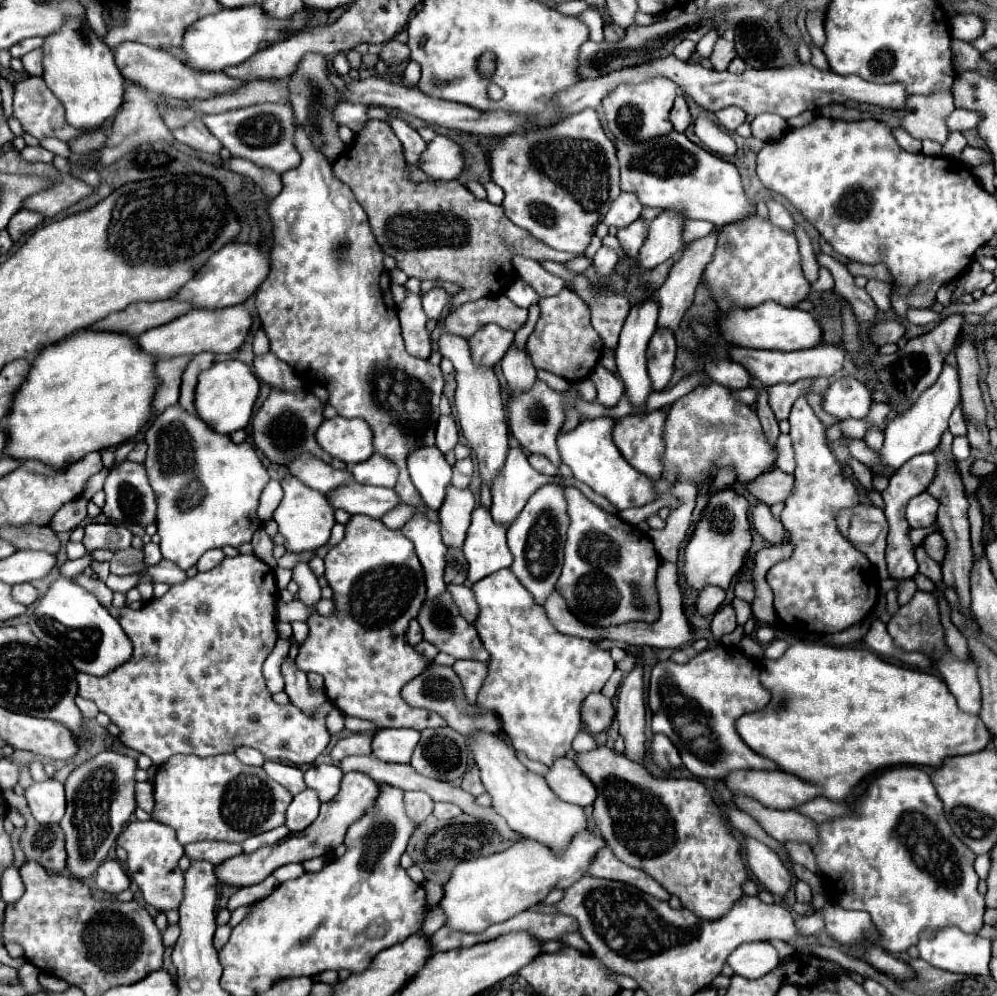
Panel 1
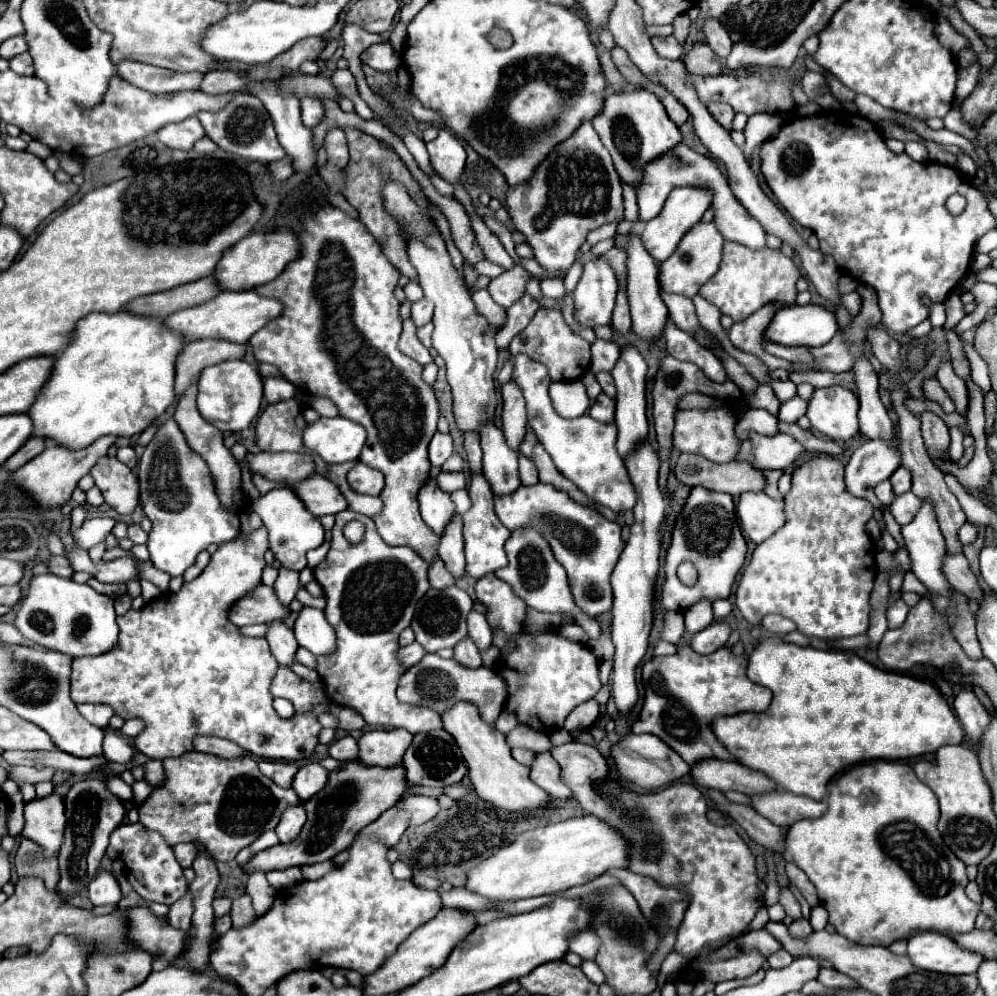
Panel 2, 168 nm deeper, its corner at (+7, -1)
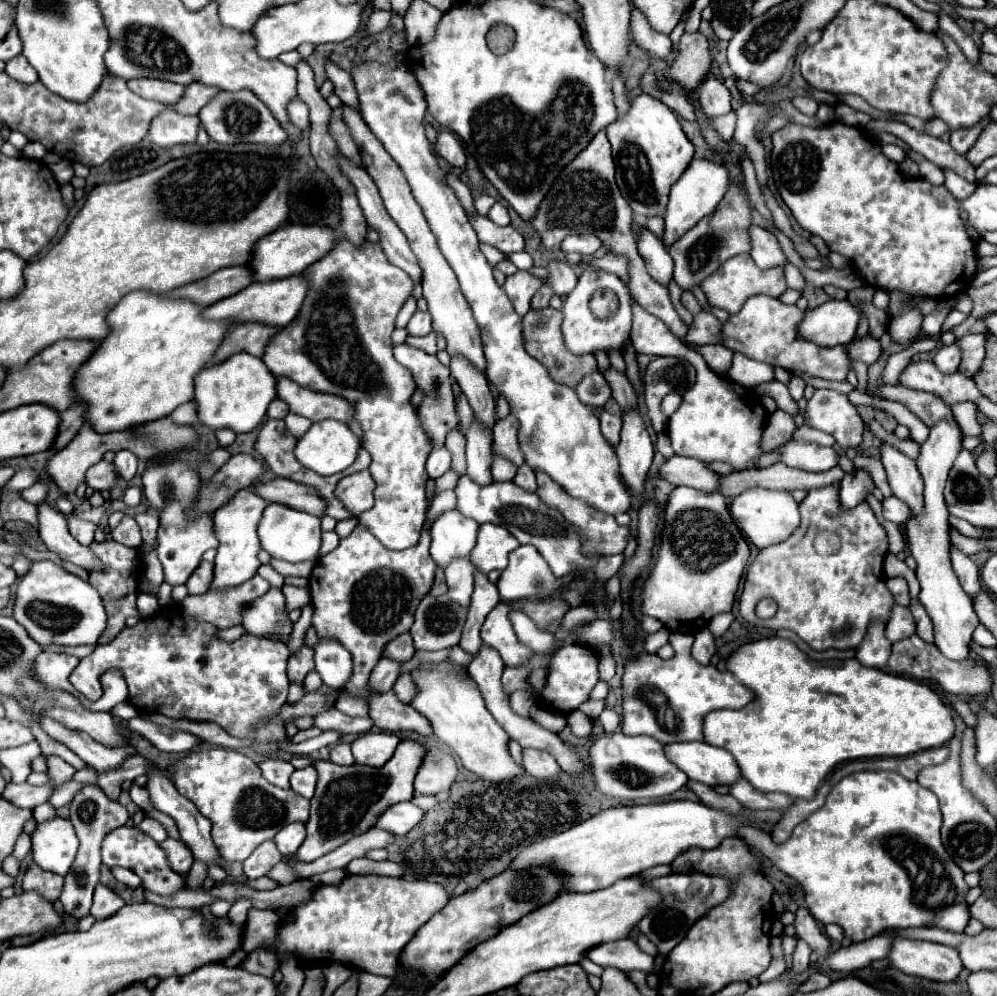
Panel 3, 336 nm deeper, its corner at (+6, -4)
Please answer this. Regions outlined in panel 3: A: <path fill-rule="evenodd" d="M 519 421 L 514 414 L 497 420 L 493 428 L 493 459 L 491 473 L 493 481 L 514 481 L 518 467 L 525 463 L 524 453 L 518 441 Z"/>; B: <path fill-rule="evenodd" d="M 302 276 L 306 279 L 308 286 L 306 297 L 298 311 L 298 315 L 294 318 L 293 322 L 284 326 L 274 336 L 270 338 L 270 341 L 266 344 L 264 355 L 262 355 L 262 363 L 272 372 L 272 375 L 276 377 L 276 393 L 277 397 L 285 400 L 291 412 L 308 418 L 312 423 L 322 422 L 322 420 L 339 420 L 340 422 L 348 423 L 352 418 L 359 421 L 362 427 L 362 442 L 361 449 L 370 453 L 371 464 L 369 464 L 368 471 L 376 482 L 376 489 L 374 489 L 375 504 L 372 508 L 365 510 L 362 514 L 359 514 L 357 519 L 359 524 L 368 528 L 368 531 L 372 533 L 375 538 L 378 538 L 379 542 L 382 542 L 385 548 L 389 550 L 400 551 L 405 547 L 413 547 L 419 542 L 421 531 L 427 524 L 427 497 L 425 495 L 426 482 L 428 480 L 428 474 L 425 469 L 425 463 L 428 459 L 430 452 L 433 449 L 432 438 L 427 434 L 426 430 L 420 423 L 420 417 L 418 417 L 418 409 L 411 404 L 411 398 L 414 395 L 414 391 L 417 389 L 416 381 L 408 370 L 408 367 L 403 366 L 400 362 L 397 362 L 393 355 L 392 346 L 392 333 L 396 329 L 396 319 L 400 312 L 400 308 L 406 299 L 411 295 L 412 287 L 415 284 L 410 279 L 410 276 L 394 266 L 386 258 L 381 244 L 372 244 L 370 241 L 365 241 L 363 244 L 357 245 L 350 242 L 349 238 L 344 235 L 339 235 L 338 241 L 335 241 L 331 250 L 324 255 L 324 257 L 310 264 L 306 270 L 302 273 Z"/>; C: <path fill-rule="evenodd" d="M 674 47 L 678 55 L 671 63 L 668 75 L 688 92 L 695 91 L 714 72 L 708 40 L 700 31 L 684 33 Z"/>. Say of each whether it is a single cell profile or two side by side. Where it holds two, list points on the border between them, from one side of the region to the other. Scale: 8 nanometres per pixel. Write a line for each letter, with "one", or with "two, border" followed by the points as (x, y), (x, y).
A: two, border (494, 453), (506, 457), (517, 467)
B: two, border (276, 377), (289, 377), (309, 389), (343, 397), (353, 407), (353, 417)
C: one

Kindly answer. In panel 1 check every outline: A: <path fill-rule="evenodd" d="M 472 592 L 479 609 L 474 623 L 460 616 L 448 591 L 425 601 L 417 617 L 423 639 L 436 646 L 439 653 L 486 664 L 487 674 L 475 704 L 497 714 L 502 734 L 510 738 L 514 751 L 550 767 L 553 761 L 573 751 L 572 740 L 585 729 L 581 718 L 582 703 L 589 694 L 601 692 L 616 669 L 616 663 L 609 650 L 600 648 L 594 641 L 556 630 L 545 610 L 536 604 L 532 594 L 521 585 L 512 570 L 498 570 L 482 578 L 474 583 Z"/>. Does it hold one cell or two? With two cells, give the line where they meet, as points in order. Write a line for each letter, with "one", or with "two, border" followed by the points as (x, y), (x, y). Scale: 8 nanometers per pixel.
A: two, border (473, 623), (472, 625), (481, 644), (489, 653), (487, 660), (484, 662)

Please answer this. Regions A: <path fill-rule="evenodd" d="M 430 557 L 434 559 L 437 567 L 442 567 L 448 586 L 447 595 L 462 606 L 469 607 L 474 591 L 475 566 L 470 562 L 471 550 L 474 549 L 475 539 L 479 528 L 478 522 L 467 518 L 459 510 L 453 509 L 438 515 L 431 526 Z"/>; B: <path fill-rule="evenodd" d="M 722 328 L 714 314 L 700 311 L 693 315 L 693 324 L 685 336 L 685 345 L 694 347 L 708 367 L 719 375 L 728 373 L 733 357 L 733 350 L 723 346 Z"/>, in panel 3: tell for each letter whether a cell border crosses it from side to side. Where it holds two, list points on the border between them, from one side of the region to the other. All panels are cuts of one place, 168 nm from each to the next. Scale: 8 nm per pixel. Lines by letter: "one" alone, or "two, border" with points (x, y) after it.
A: two, border (468, 559), (463, 556), (456, 556), (445, 566), (445, 569)
B: two, border (722, 344), (695, 344), (692, 346)

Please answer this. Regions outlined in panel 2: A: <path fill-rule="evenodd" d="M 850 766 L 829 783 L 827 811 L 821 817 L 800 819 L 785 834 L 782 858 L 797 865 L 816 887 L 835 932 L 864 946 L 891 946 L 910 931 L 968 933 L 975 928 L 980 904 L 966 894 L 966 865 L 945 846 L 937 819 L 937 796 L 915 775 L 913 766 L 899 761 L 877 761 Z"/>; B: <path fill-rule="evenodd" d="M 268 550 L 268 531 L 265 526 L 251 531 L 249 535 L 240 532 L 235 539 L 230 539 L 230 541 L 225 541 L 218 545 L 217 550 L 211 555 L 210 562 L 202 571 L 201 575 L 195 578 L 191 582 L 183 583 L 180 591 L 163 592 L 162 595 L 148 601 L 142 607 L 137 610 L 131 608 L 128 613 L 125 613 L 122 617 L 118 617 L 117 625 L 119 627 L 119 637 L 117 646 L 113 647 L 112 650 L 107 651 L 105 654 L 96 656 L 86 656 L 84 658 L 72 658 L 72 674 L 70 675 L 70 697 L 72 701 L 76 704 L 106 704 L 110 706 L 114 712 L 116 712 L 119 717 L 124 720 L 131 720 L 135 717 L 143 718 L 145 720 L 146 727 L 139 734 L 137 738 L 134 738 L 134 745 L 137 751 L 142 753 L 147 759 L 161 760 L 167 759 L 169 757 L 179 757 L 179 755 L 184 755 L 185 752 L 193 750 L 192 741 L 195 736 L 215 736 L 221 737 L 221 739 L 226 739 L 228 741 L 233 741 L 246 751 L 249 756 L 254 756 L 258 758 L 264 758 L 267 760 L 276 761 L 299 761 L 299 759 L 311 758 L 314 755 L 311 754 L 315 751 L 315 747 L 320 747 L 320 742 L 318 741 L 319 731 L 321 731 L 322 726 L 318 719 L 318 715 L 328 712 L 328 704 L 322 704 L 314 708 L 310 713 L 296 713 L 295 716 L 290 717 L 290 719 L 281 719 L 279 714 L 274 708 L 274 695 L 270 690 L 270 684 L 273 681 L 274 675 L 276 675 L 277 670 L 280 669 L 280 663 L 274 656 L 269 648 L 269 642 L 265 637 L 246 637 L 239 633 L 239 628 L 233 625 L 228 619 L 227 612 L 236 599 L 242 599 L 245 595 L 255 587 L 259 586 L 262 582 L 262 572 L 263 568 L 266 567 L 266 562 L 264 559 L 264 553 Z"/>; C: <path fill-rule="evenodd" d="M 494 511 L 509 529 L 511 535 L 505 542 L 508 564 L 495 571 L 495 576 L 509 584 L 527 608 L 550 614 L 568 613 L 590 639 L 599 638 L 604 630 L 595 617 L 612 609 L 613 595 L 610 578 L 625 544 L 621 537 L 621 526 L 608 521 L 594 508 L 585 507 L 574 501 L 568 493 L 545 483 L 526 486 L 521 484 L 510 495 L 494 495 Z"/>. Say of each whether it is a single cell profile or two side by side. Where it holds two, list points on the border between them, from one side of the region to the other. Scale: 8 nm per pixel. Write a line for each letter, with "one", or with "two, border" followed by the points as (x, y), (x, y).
A: one
B: one
C: two, border (512, 531), (530, 526), (545, 539), (554, 558), (564, 568), (573, 601), (594, 618)

